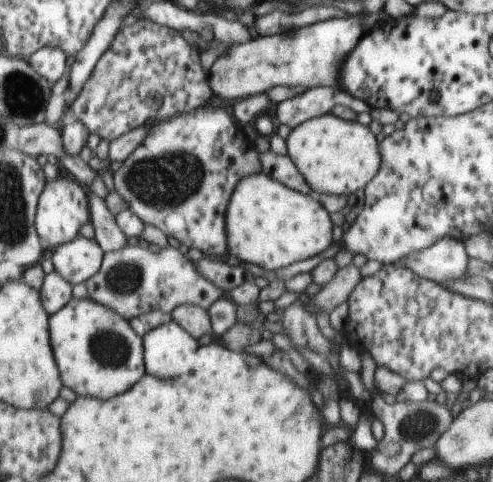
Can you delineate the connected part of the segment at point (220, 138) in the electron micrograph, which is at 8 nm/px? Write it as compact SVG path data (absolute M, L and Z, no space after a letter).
M206 102L202 104L200 108L196 108L190 113L175 115L170 119L164 121L152 122L147 128L146 135L141 141L141 144L120 164L120 168L116 172L112 173L111 178L114 181L114 192L116 192L126 203L129 212L135 214L143 225L151 225L158 228L166 237L171 236L182 246L184 250L195 248L198 249L203 256L212 258L223 259L227 254L227 234L226 224L224 224L224 210L227 210L226 204L229 204L228 198L230 194L233 194L232 190L235 191L236 184L250 174L258 175L261 170L261 162L258 162L258 154L256 150L252 148L252 144L244 138L245 134L240 132L240 128L232 122L230 114L222 108L220 102Z

